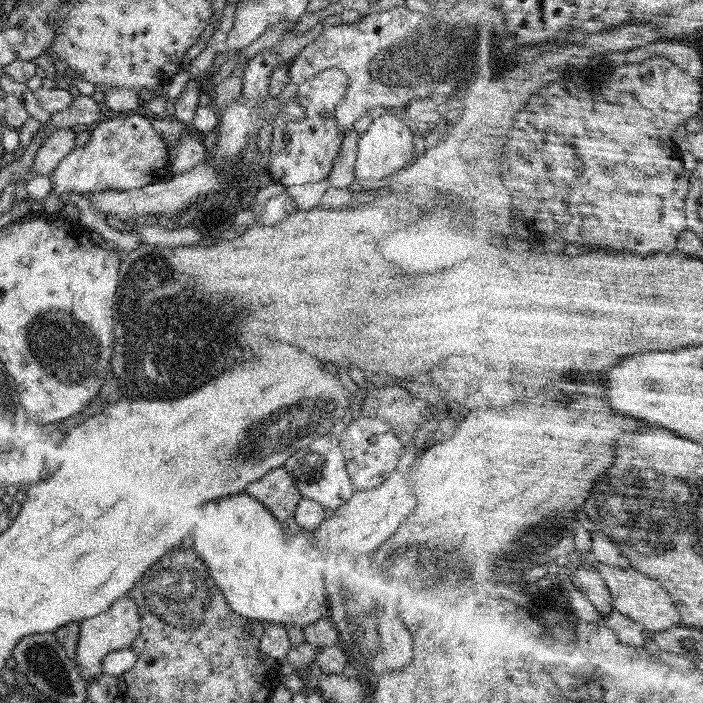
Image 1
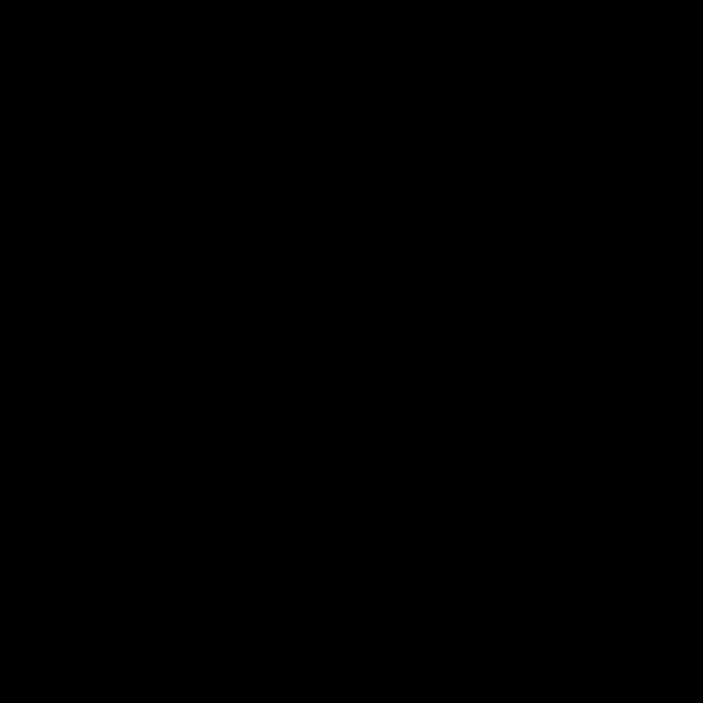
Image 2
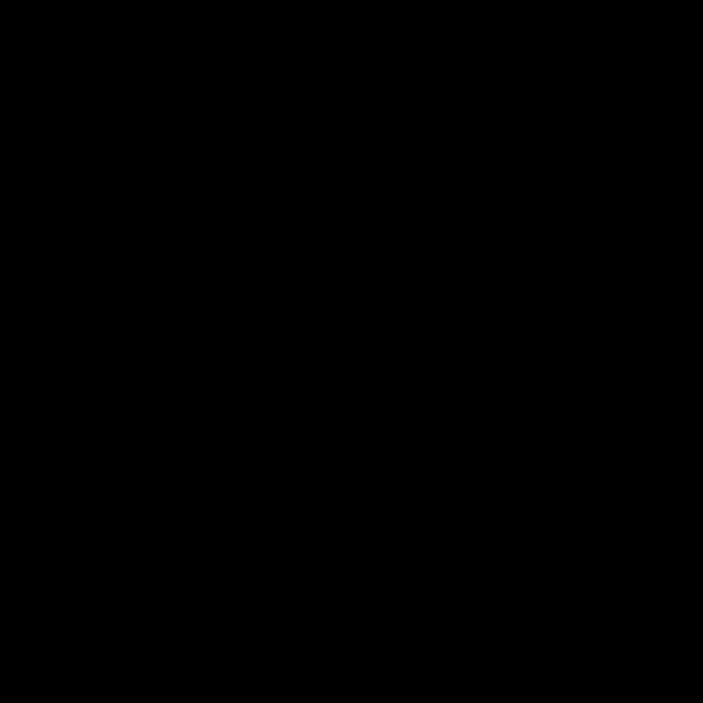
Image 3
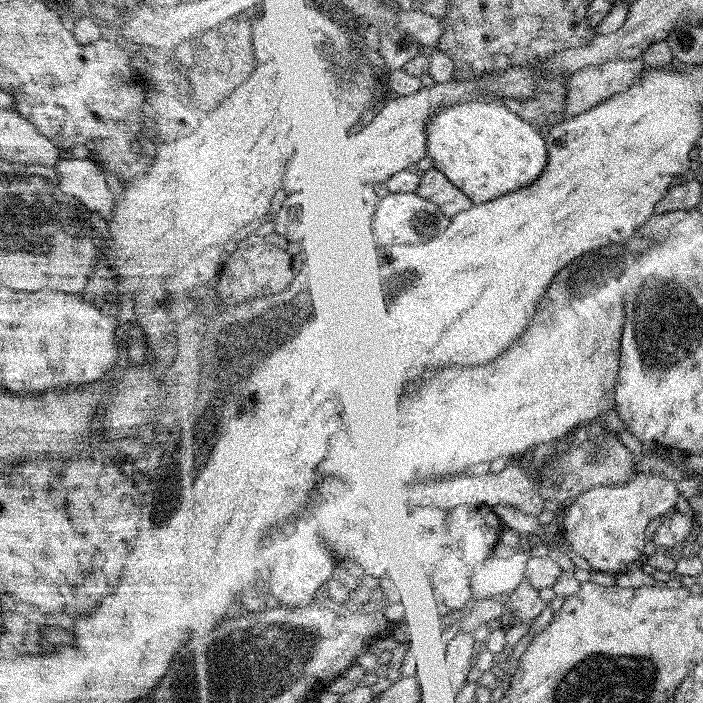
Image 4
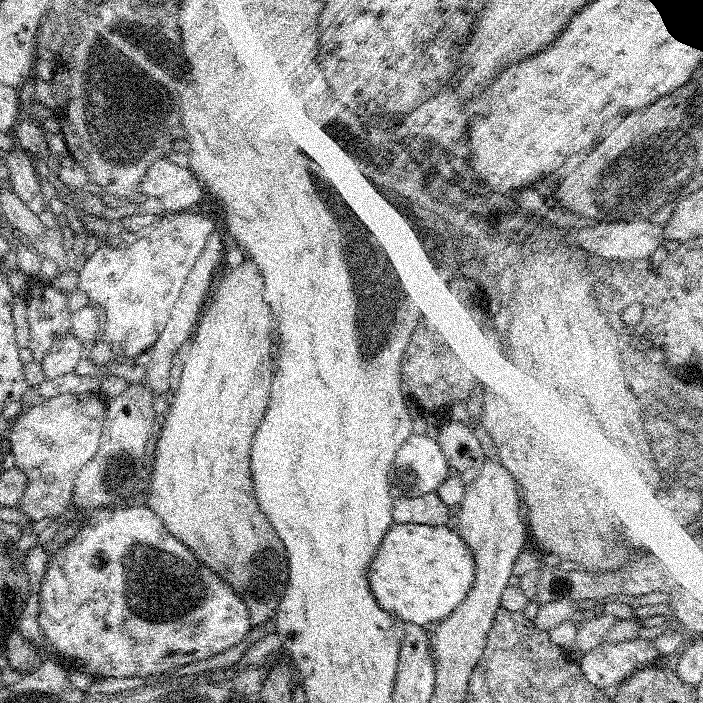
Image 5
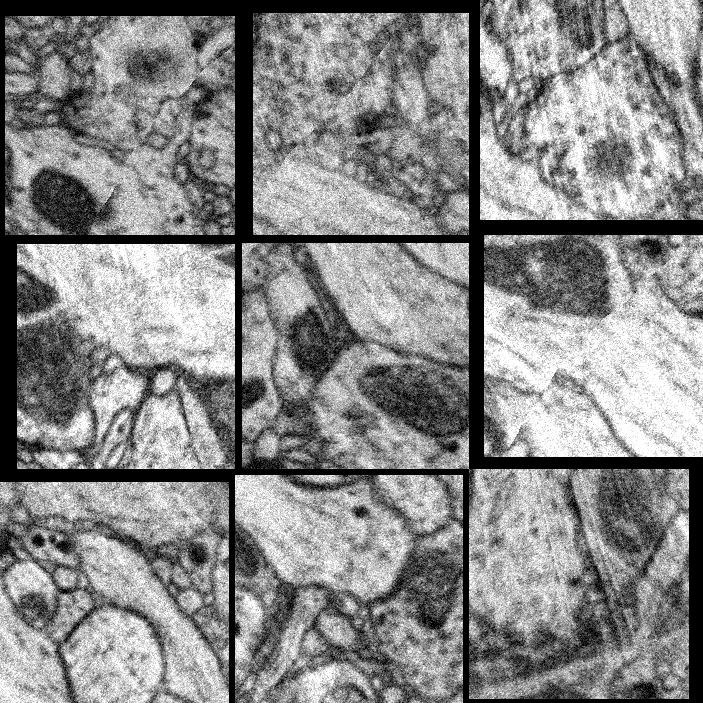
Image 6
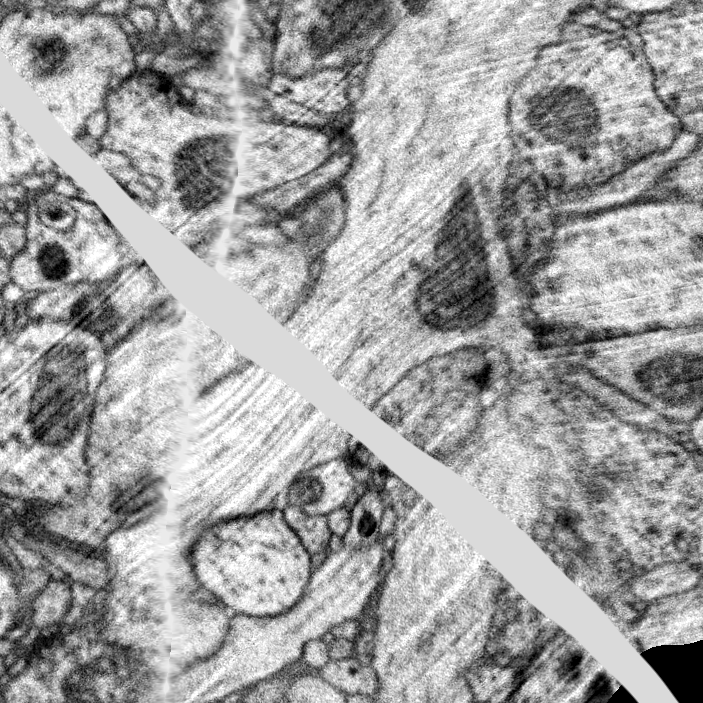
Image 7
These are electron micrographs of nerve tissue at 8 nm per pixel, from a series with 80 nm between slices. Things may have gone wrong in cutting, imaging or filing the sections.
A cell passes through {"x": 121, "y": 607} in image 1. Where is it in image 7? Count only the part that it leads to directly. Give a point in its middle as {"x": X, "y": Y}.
{"x": 200, "y": 630}

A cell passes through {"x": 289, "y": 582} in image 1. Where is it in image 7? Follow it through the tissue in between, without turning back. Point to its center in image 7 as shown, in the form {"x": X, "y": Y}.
{"x": 256, "y": 565}

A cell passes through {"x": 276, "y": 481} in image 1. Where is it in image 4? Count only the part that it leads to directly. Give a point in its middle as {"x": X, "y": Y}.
{"x": 435, "y": 187}

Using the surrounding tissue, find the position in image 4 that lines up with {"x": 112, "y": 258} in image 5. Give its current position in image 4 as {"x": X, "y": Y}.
{"x": 437, "y": 587}

